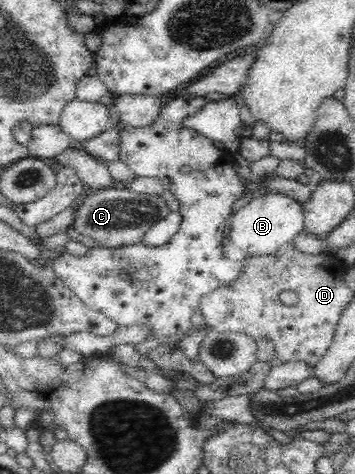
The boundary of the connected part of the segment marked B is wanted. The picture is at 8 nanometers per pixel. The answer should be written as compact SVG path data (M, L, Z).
M271 191L267 195L256 197L231 214L231 219L227 222L230 232L226 245L235 256L242 258L272 255L280 247L290 243L303 229L303 213L301 203L286 194Z

